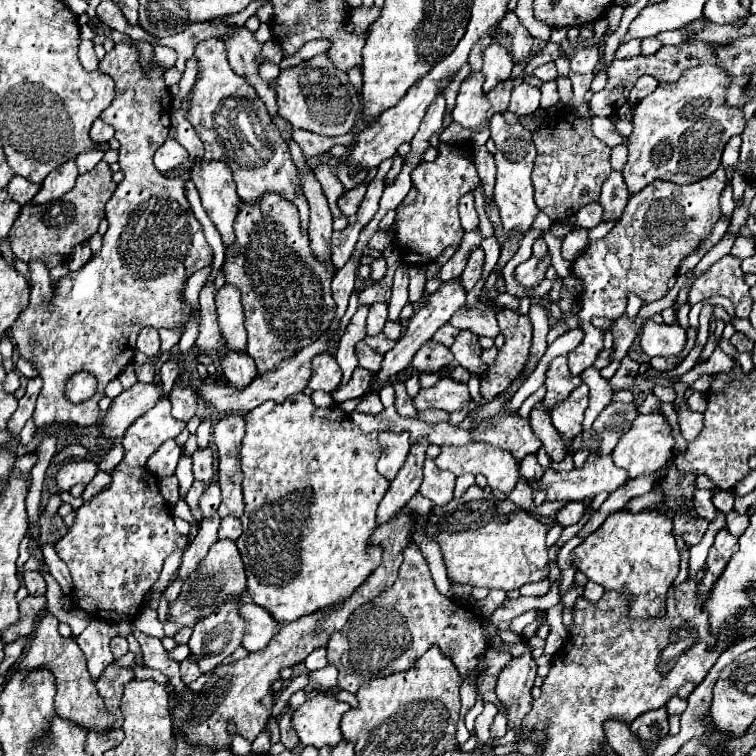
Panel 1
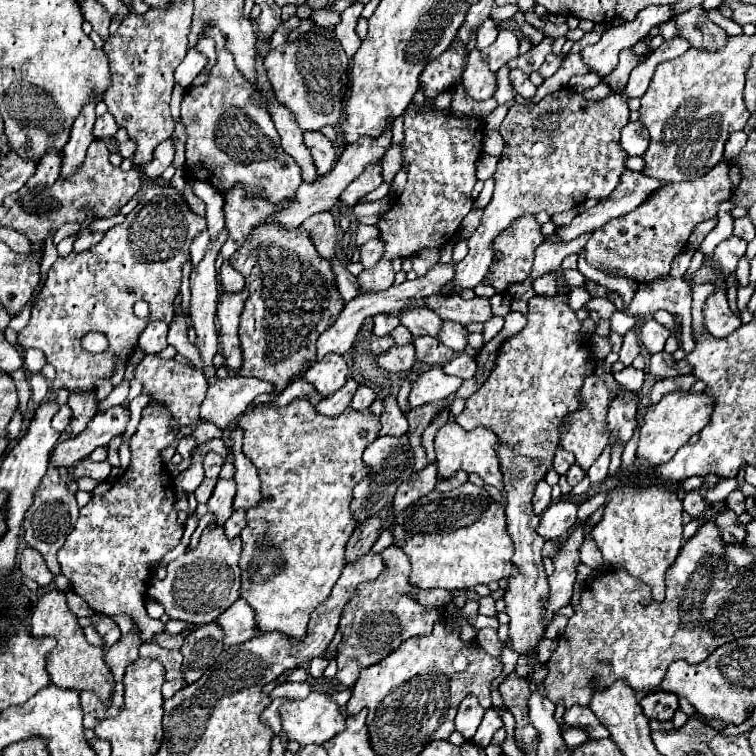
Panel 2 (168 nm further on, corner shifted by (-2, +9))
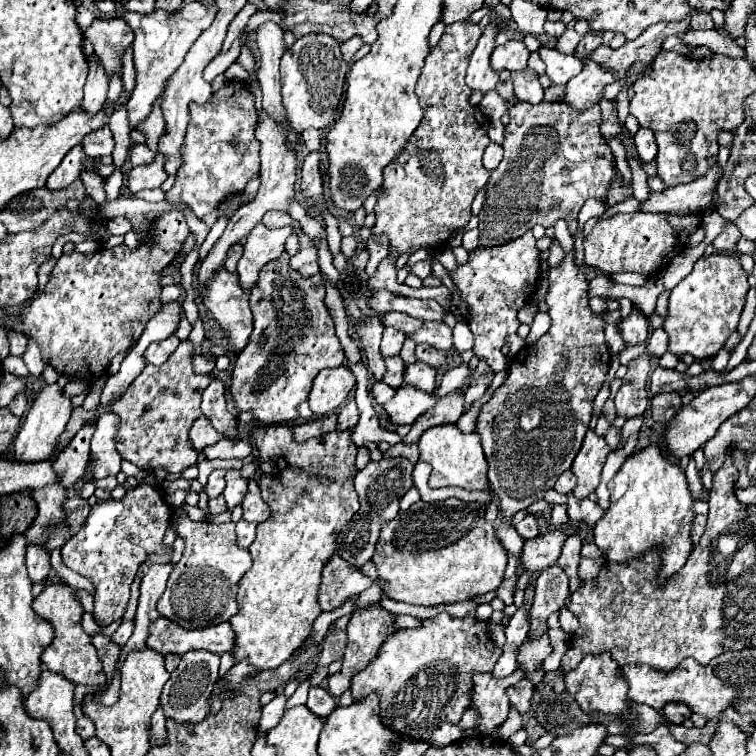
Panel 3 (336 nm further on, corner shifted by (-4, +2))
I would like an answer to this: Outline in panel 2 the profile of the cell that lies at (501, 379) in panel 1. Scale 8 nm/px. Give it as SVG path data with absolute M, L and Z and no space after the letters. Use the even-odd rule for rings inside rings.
M557 294L557 298L533 296L529 300L525 328L501 342L487 382L467 400L465 410L455 418L459 426L469 430L485 426L501 440L499 460L507 490L507 532L515 542L513 562L521 570L509 578L503 598L507 604L505 612L511 618L507 646L521 656L535 650L545 632L541 606L545 606L545 594L549 594L549 586L545 586L547 574L541 562L545 540L537 534L539 516L533 514L531 498L535 484L543 480L545 472L553 466L553 454L559 446L559 424L569 412L579 408L577 392L583 380L593 374L595 366L595 362L591 362L587 338L579 328L581 322L575 318L563 294Z

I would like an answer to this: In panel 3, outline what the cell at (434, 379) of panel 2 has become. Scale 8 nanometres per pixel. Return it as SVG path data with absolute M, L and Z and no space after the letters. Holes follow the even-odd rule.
M401 385L391 401L383 405L389 421L393 425L411 425L421 413L431 409L439 399L431 393L423 393L411 385Z

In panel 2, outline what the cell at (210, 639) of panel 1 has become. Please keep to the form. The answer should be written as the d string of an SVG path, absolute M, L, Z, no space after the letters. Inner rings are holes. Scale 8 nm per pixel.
M217 622L197 626L191 630L181 646L183 654L183 666L185 666L185 682L193 684L197 682L203 672L213 666L217 656L223 652L223 630L217 626Z

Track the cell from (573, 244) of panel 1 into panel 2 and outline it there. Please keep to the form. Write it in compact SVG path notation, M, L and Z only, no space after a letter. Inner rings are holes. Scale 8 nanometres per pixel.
M492 316L491 320L484 324L484 329L482 333L484 346L499 333L499 331L503 328L504 322L504 318L499 316Z

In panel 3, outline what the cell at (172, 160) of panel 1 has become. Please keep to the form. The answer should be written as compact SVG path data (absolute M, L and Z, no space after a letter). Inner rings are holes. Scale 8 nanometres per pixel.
M157 153L155 163L143 165L143 167L133 167L129 171L129 177L127 177L127 189L131 193L139 193L143 189L159 187L167 179L163 163L165 163L165 157L161 153Z

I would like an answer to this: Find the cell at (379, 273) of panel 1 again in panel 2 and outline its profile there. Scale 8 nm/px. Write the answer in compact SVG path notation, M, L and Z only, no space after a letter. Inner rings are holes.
M369 240L361 246L361 264L365 268L373 268L383 258L383 246L381 240Z

